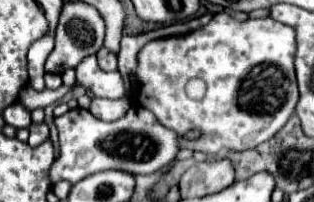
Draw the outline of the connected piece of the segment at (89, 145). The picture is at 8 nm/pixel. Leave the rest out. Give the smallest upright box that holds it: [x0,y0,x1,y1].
[49,106,181,184]

